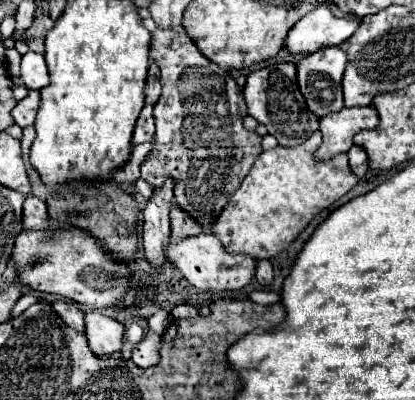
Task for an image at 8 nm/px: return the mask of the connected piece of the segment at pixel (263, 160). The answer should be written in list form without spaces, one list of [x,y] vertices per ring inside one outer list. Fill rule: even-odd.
[[[315,132],[297,148],[277,146],[259,154],[241,188],[209,230],[223,242],[227,252],[249,254],[257,260],[277,256],[321,210],[329,208],[359,182],[349,168],[347,154],[337,154],[329,162],[317,162],[313,154],[319,146],[321,134]]]

